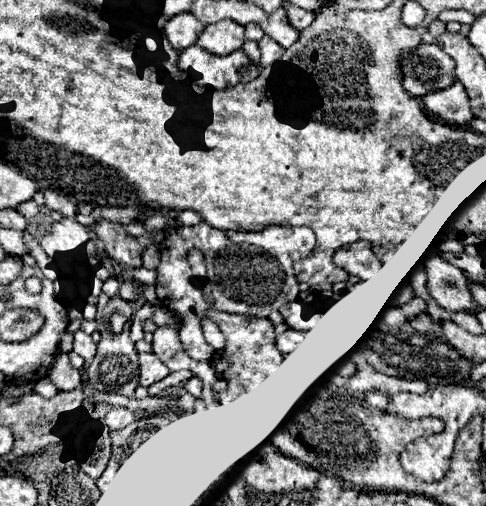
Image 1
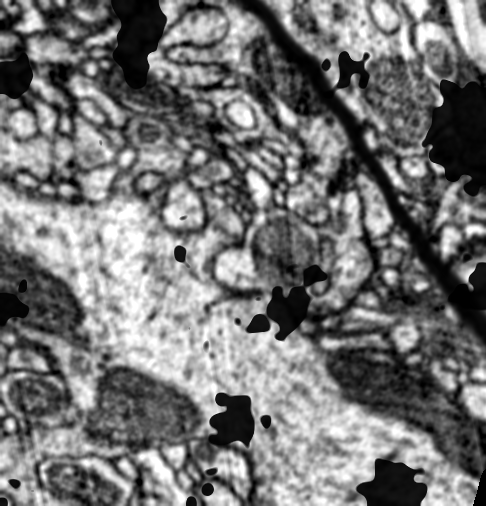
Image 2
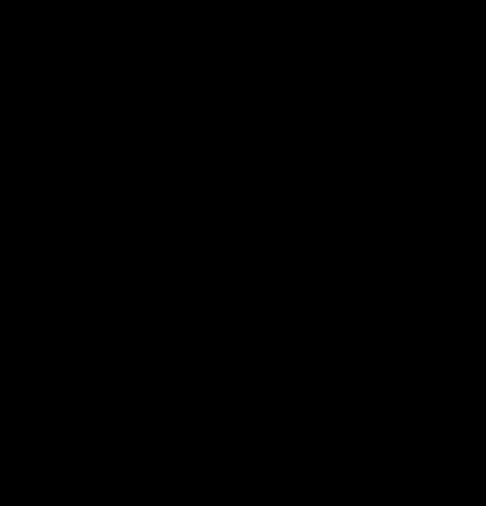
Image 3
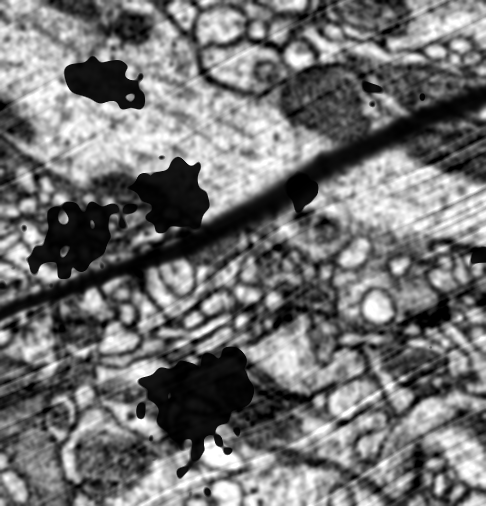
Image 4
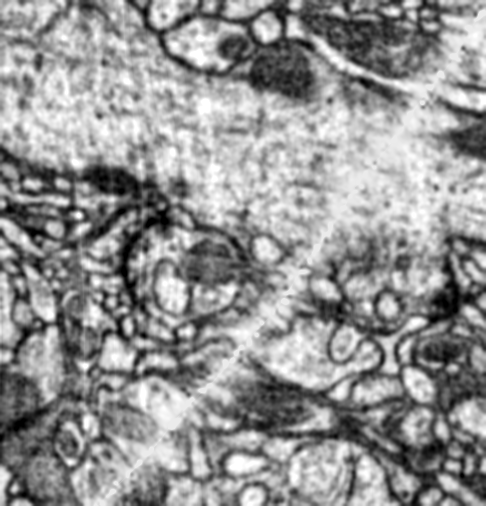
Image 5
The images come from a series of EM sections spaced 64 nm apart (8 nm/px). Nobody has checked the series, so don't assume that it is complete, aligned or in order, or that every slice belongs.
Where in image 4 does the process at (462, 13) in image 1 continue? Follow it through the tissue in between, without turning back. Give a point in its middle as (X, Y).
(459, 46)

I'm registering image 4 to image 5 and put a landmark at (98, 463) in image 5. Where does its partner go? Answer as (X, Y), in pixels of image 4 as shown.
(87, 434)

